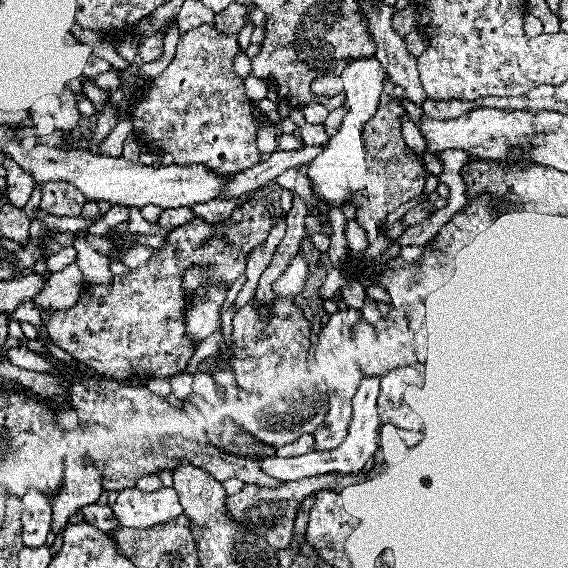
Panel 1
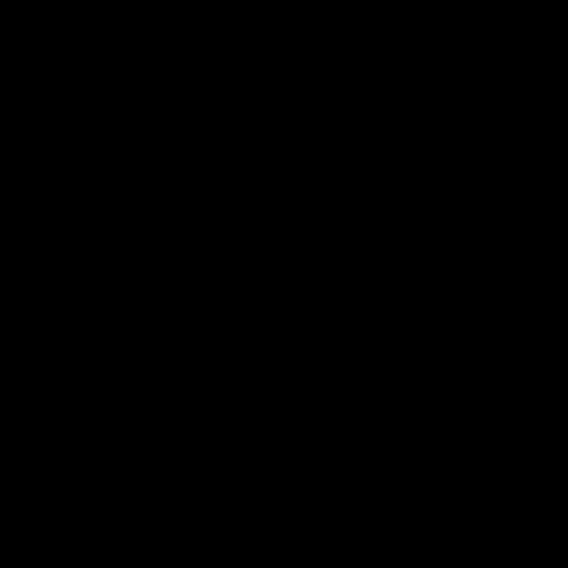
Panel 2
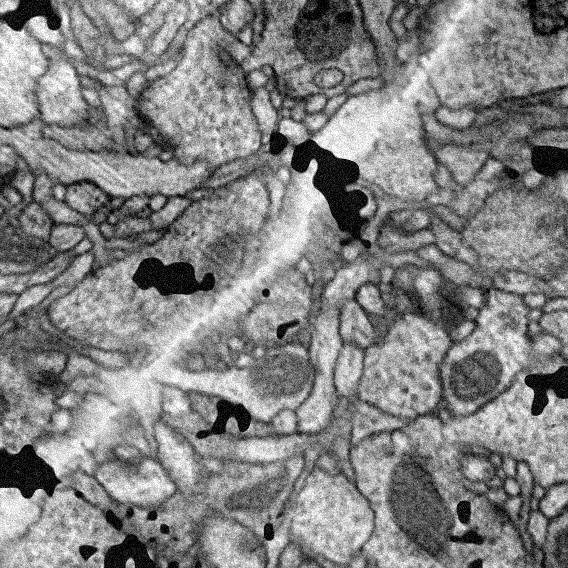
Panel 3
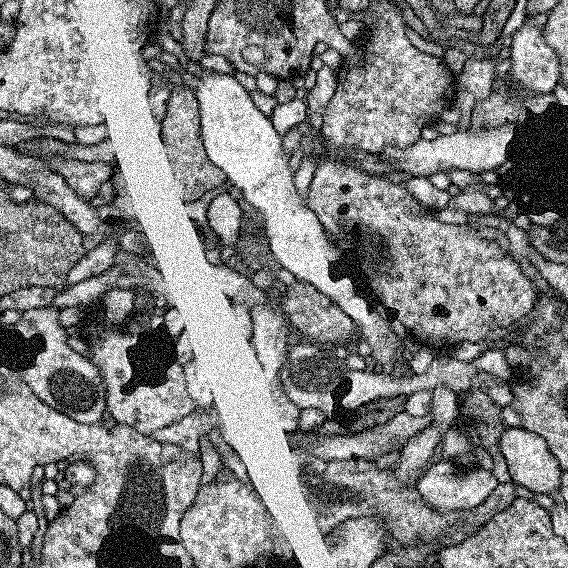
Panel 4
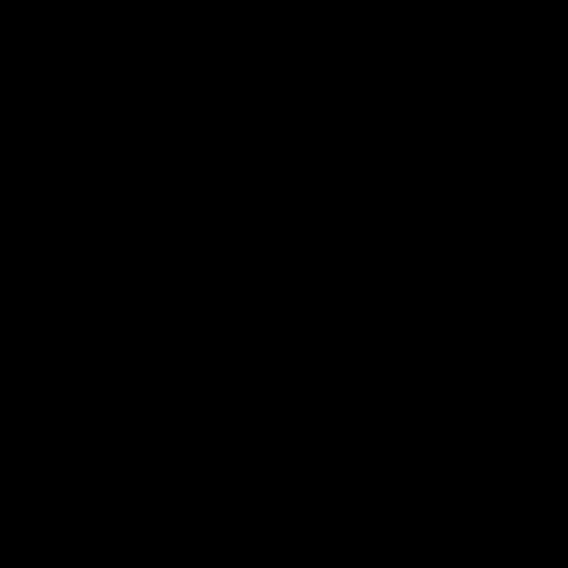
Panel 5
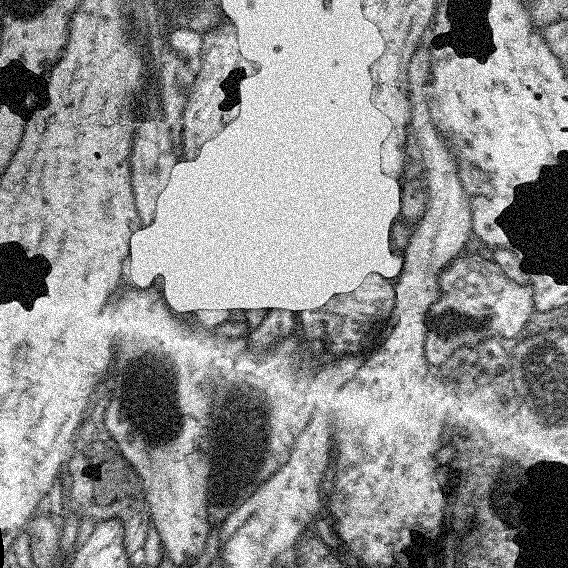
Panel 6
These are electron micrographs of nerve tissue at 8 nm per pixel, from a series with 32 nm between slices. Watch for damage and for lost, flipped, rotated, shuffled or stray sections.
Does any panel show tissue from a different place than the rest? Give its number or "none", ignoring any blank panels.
6

